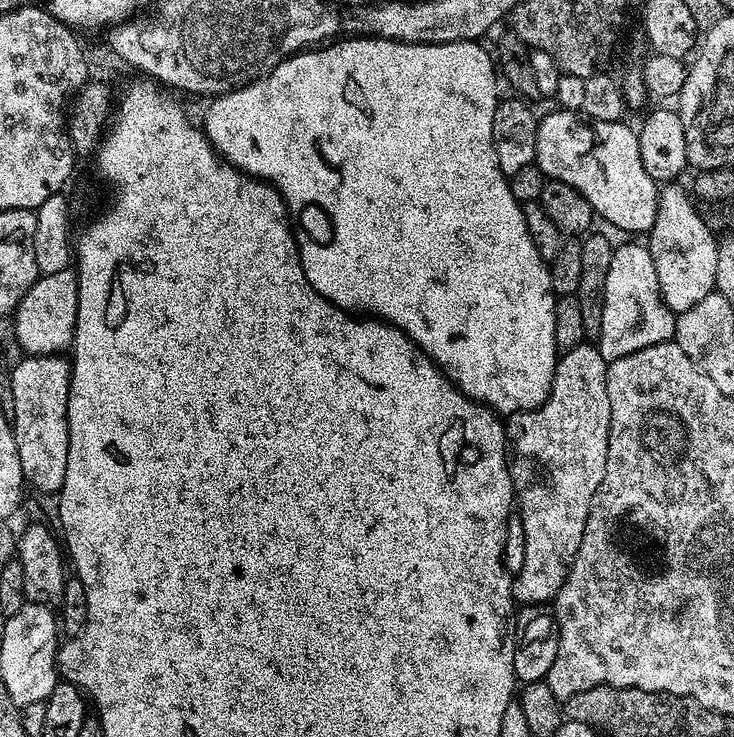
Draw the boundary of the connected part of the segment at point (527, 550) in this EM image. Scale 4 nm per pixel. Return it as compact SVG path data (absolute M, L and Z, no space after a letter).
M580 344L557 359L552 389L544 403L531 412L507 417L512 491L524 531L524 565L514 576L514 595L521 605L555 601L578 554L592 499L606 474L608 366L596 346Z

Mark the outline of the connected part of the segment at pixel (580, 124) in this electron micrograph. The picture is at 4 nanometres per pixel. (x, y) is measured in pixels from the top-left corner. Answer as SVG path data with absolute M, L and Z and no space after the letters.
M555 110L549 116L540 116L536 125L536 158L535 165L549 180L561 180L566 186L574 186L586 202L590 202L593 213L608 224L621 228L624 232L647 232L654 226L660 195L657 181L646 174L642 166L642 156L638 150L640 141L637 129L631 128L628 122L598 122L590 120L580 112Z

